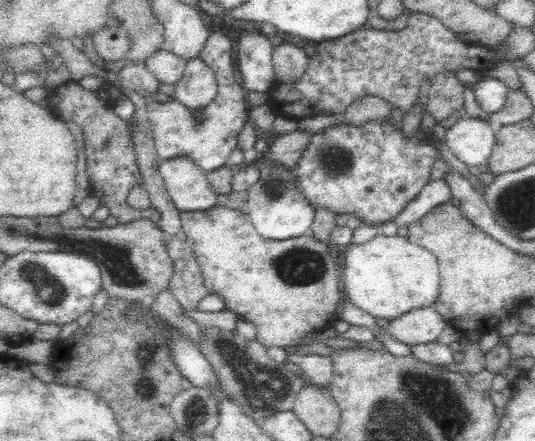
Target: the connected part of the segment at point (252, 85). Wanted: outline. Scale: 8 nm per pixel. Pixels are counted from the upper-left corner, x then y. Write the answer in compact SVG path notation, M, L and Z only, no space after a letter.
M243 32L239 36L237 57L245 91L267 92L275 84L272 65L273 45L265 35Z

